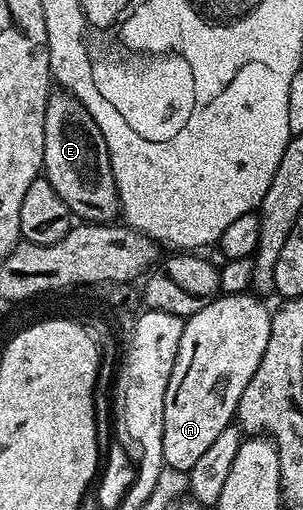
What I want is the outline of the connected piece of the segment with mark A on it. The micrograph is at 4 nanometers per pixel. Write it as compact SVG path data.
M251 291L228 293L216 297L184 320L177 363L173 363L173 375L169 375L169 387L165 391L165 439L161 439L161 447L166 468L190 473L193 463L201 459L202 453L217 440L217 435L236 420L241 395L245 387L249 387L249 379L253 379L261 355L265 355L265 343L269 343L272 310L267 309L263 301L266 300Z

